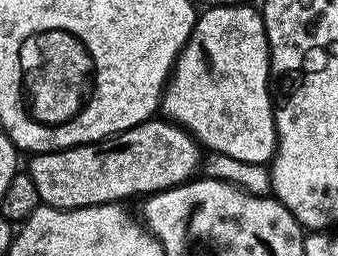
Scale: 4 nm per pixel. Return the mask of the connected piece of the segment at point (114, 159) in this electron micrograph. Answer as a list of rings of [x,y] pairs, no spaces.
[[[169,119],[158,120],[145,121],[91,145],[33,154],[28,172],[36,183],[36,191],[40,191],[42,205],[51,205],[54,209],[113,205],[125,202],[125,197],[141,198],[174,185],[185,185],[197,174],[194,172],[202,161],[203,150],[193,133],[187,133]]]

